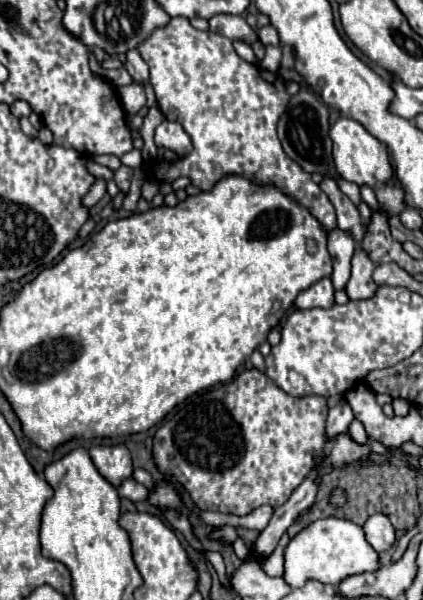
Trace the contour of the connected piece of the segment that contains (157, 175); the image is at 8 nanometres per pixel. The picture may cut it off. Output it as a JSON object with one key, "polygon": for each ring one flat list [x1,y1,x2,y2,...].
{"polygon":[[182,16,172,18,166,28,154,30,154,34,138,46,138,52,144,58,144,62,150,66,150,84,156,92,158,108,162,110,162,114,166,118,176,118,184,126,184,130,190,134,192,144,194,144,194,148,188,156,184,156,172,164,158,160,158,158,146,160,144,170,146,170,148,178,152,178,156,182,158,180,172,182,180,176,188,176,192,180,192,184,200,190,210,190,220,178,224,178,228,174,242,174,258,184,274,182,288,196,292,196,300,204,308,206,312,210,312,214,324,224,326,230,332,230,336,226,336,212,334,212,334,206,328,200,328,196,320,190,320,186,312,180,312,176,308,172,304,172,304,168,298,162,294,162,292,158,288,158,284,154,282,144,278,140,276,126,290,102,290,94,286,92,286,84,280,74,262,70,254,64,248,64,234,52,230,38,224,38,222,34,216,34,210,30,208,32,196,30,190,26,188,18,182,18]]}

